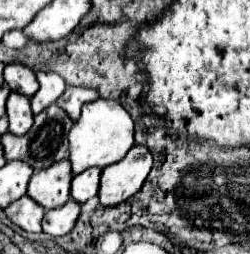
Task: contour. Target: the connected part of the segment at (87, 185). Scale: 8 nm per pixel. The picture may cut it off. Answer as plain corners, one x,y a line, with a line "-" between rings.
91,167
89,171
81,173
81,175
75,175
73,177
73,183
71,183
71,197
77,201
77,203
85,203
89,197
97,195
99,191
99,177
101,177
101,167

